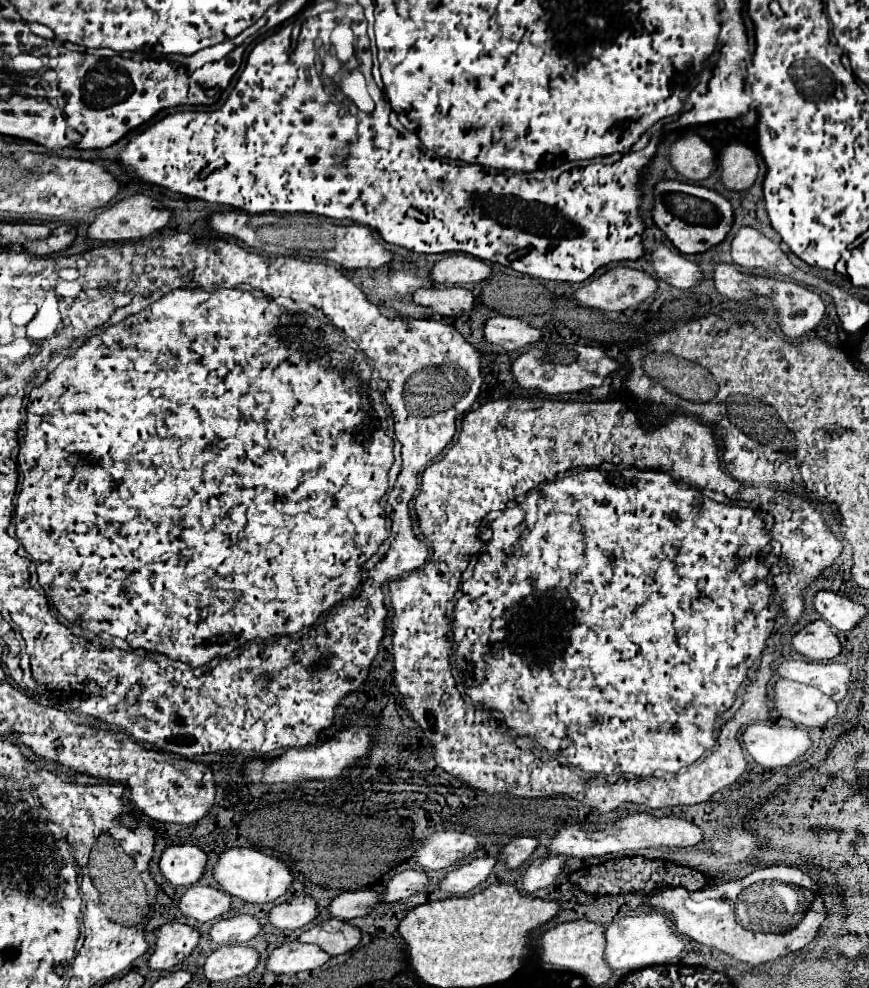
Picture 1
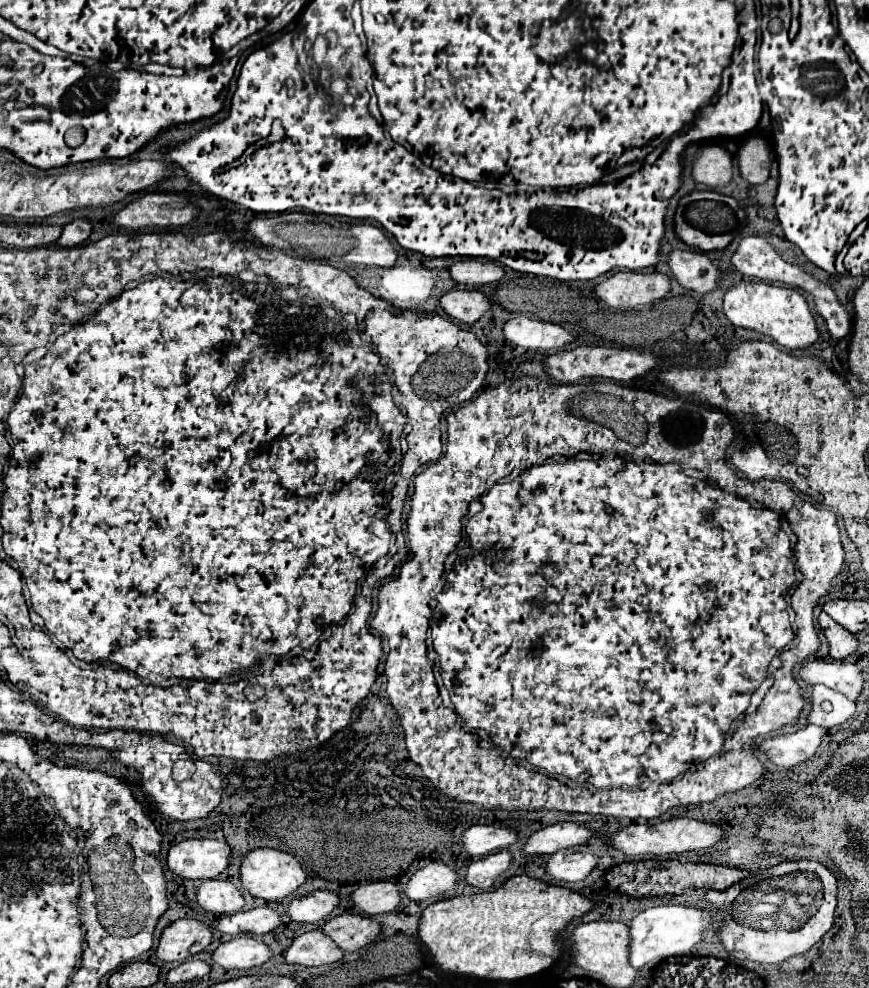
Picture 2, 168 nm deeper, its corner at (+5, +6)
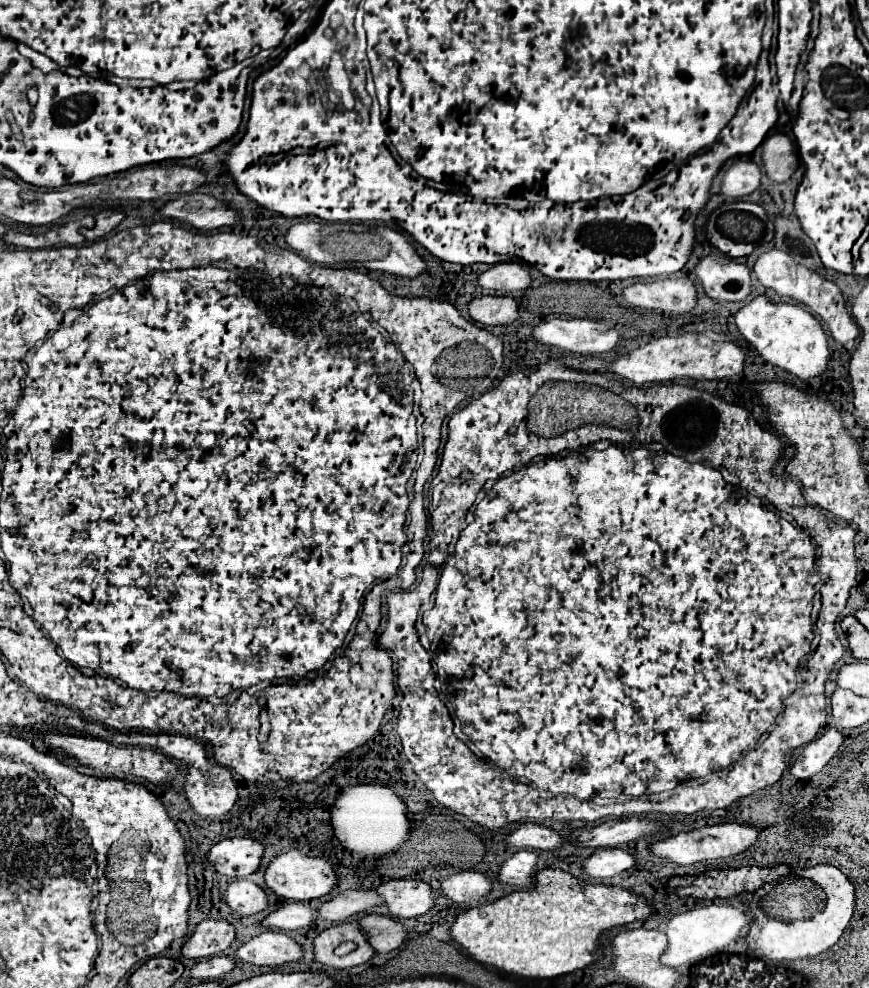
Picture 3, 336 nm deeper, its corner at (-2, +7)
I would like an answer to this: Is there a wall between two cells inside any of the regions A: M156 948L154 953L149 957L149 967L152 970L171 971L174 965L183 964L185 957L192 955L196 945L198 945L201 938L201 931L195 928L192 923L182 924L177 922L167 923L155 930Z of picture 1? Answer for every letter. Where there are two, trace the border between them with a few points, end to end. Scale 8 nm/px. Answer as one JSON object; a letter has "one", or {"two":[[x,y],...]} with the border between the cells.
{"A":"one"}

